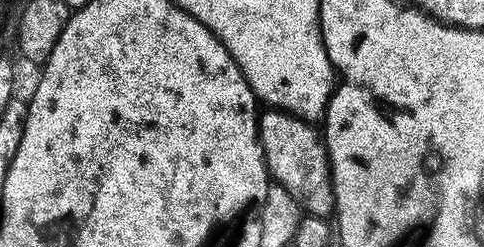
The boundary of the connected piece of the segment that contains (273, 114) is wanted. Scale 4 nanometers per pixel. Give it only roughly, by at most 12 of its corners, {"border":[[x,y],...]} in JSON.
{"border":[[267,108],[268,175],[303,211],[335,213],[327,144],[304,118]]}

